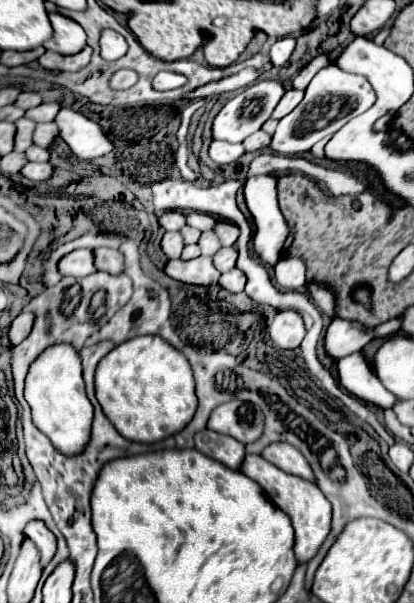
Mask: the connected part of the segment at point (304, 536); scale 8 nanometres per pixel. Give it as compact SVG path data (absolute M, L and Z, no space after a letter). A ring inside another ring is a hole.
M247 454L247 458L243 460L243 466L241 466L241 472L245 476L249 476L251 480L255 480L265 490L269 500L291 518L293 528L295 528L297 562L307 564L311 558L315 558L319 548L323 546L323 542L327 540L327 536L331 532L331 502L323 496L323 492L315 484L309 484L303 478L285 474L283 470L279 470L277 466L267 462L263 456L255 456L255 454Z

